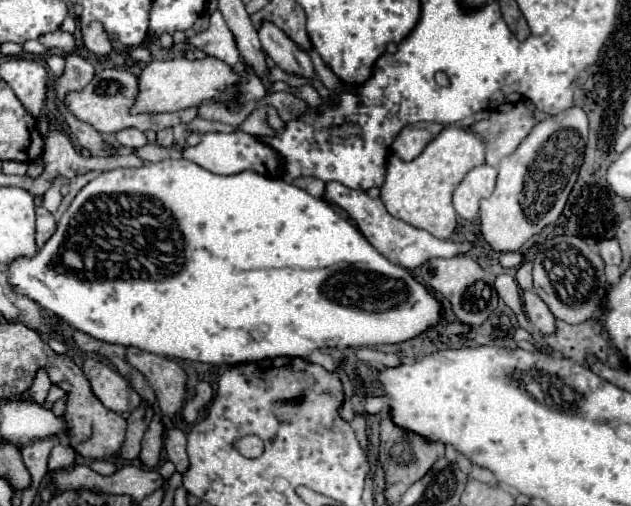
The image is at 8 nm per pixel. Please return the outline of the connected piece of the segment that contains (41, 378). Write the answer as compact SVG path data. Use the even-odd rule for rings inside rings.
M40 368L40 370L36 372L36 378L34 378L34 384L32 384L30 394L34 394L34 400L36 400L36 402L44 402L46 396L48 396L50 386L52 386L52 382L50 382L50 378L48 378L48 372L46 372L44 368Z

